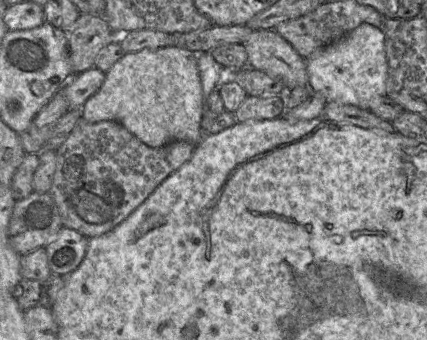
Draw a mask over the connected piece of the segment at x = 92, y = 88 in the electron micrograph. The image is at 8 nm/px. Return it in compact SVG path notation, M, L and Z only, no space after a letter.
M95 66L78 75L73 75L62 87L63 94L69 104L69 110L82 110L87 99L102 86L105 75L106 73Z

